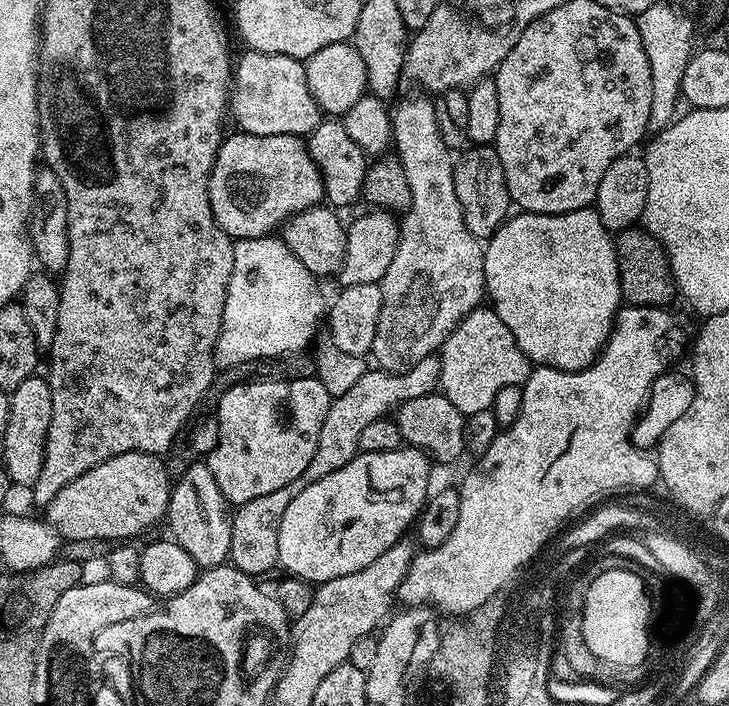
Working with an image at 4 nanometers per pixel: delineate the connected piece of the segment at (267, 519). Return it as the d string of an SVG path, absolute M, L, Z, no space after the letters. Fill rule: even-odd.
M433 354L422 358L418 366L405 372L386 372L376 366L366 370L346 394L333 399L330 410L326 410L326 418L322 421L322 431L318 433L318 450L314 450L314 458L310 458L306 470L290 486L282 490L274 490L271 494L262 494L262 498L250 498L250 502L239 505L231 513L232 529L230 530L230 563L232 567L245 572L247 576L261 578L273 567L279 565L278 558L278 526L282 522L282 514L286 514L286 506L302 494L310 482L318 482L318 478L326 478L326 474L334 474L334 470L346 466L360 451L358 438L362 430L370 426L370 422L383 420L395 413L401 404L410 398L422 398L426 394L437 391L440 386L440 358Z

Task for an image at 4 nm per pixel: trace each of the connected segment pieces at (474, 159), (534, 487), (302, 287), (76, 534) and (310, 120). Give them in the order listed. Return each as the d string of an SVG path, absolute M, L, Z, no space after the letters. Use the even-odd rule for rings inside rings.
M468 146L459 153L454 164L454 194L458 194L458 206L462 206L462 218L466 222L466 230L470 230L470 234L474 234L477 240L487 242L510 215L506 174L502 174L502 162L498 158L495 147Z
M646 306L621 307L616 314L616 323L612 329L612 334L608 341L604 343L603 353L596 357L594 363L588 368L583 368L577 372L563 372L557 368L533 367L528 380L519 389L520 409L516 412L516 417L512 420L512 425L505 432L500 432L488 444L488 449L480 456L480 461L468 472L468 477L461 484L458 484L462 510L458 510L458 526L454 526L450 538L442 542L442 546L417 551L416 557L412 560L412 565L408 567L406 578L402 578L402 586L398 593L398 600L404 606L431 606L437 613L449 612L449 617L459 618L466 612L472 612L482 602L490 599L495 592L505 591L509 586L508 578L515 574L520 567L531 565L535 558L545 551L546 545L573 519L577 503L586 499L586 494L606 491L606 486L618 486L620 484L648 484L650 474L654 474L650 462L653 457L648 454L635 456L632 453L632 428L640 416L651 390L651 384L655 378L652 372L656 372L656 336L668 328L668 308L647 308Z
M279 235L235 241L234 270L230 274L226 306L222 310L220 337L216 339L217 365L228 368L231 364L247 360L305 351L309 347L308 336L317 335L316 327L319 324L321 327L326 316L326 300L324 304L324 296L316 284L319 284L317 276L294 258L290 246L286 246Z
M127 452L118 454L94 470L86 470L62 488L46 505L46 519L55 526L65 541L70 540L110 540L132 542L135 536L148 532L156 523L163 521L168 514L168 503L172 497L173 481L168 480L168 468L155 452Z
M245 51L241 60L234 64L234 87L230 92L230 112L236 115L239 131L258 134L259 136L273 136L274 134L290 134L301 138L307 137L309 132L320 125L322 111L315 101L314 95L307 85L307 70L299 60L283 56L282 54L270 54L269 52Z

